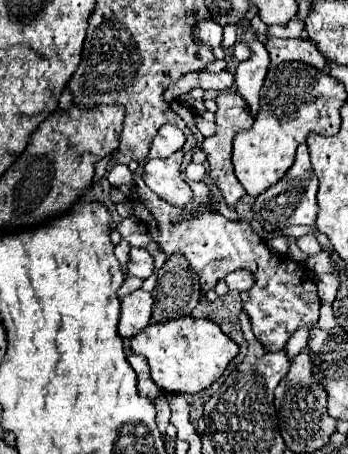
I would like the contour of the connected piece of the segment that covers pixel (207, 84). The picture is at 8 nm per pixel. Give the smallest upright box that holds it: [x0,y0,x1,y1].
[182,71,234,91]

